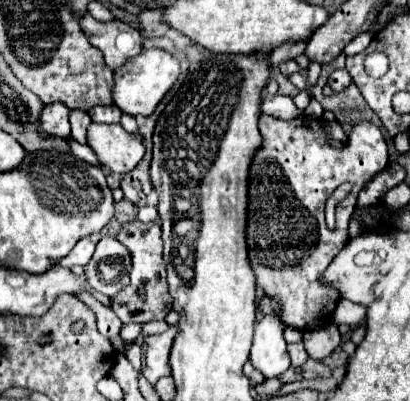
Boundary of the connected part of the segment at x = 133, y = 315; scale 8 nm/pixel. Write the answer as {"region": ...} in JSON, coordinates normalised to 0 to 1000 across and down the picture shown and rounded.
{"region":[[[324,549],[320,559],[305,559],[290,584],[290,603],[320,623],[324,638],[324,668],[320,668],[320,708],[310,708],[280,743],[271,743],[276,778],[305,803],[373,803],[373,798],[402,798],[407,778],[417,773],[417,738],[402,698],[407,653],[398,648],[398,594],[393,594],[393,559],[388,554],[339,554]]]}

